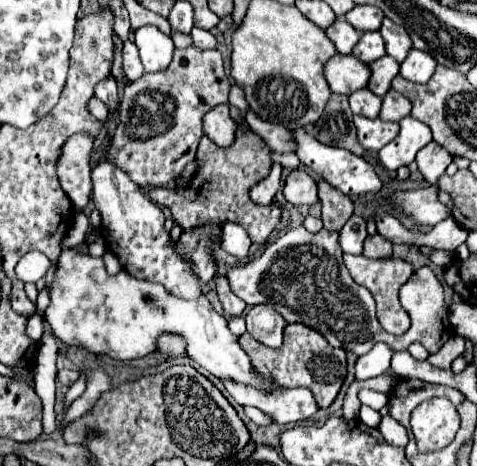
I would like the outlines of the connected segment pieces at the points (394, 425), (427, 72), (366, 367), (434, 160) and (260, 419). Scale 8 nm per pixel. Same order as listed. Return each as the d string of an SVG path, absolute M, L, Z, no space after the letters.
M390 414L382 418L380 432L382 432L384 440L388 440L388 444L392 444L392 446L406 446L406 442L408 442L404 426L400 422L396 422L394 418L390 418Z
M412 48L410 54L406 56L406 60L400 64L400 76L410 82L416 82L416 84L426 84L432 78L436 66L438 66L438 62L430 54L424 54L424 52Z
M376 344L368 354L360 356L355 364L355 378L368 380L388 370L392 350L384 350L384 344Z
M432 140L430 144L426 144L418 152L416 162L418 162L418 168L424 174L426 182L428 184L438 184L438 178L446 172L448 164L452 162L452 156L448 154L448 150L444 150L438 142Z
M244 406L243 407L247 416L258 425L269 425L272 423L272 419L265 415L262 411L255 407Z

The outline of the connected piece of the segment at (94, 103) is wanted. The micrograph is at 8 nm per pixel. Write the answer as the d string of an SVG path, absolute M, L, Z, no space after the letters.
M92 98L92 100L88 102L88 110L92 112L92 116L94 116L96 120L100 120L100 122L106 122L106 118L108 118L108 106L106 106L102 100L98 100L98 98Z

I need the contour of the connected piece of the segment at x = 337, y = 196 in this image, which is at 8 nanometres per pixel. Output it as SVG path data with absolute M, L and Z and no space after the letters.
M324 180L318 182L318 196L322 202L324 228L328 228L332 232L340 232L354 210L350 198L340 194L338 190L332 190L332 186L328 186Z

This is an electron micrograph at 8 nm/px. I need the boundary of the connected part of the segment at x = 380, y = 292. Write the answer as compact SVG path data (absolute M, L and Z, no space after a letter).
M344 254L344 264L346 264L352 280L372 292L372 296L376 300L376 312L378 312L380 326L390 334L404 334L410 328L410 318L398 302L398 290L412 276L412 272L414 272L412 266L404 260L398 260L398 258L370 260L364 256L350 256L350 254Z

